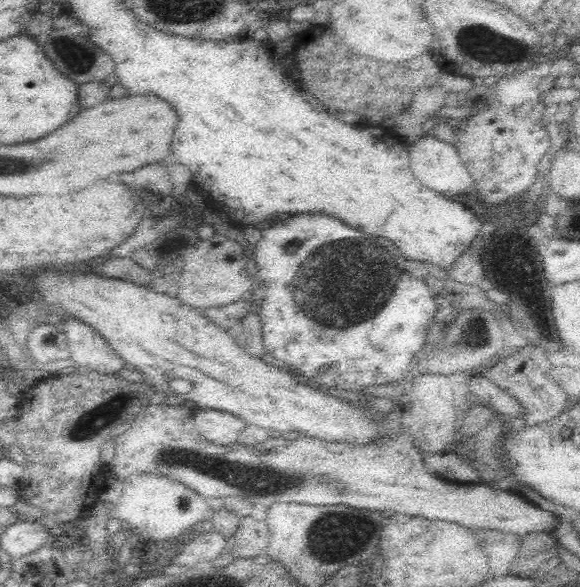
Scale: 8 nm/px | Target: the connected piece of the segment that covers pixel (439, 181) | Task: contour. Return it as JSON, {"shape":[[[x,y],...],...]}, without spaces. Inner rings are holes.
{"shape":[[[424,133],[424,137],[418,137],[418,141],[414,145],[410,145],[410,165],[412,165],[414,177],[418,181],[422,181],[422,185],[426,185],[438,193],[462,195],[462,193],[468,193],[474,189],[474,180],[462,159],[458,157],[454,145],[444,143],[440,137],[433,133]]]}

